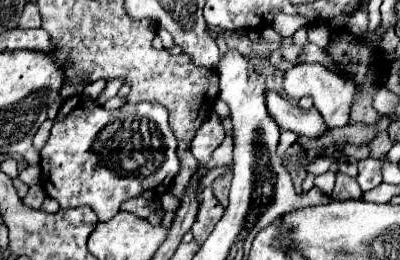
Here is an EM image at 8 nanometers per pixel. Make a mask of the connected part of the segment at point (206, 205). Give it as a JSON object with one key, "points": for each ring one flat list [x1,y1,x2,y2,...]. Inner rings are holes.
{"points":[[205,188,201,192,201,204,199,204,199,212,195,218,195,224,191,228,191,232,195,234,195,240,205,242,205,236,209,236,209,232,215,228,217,220,223,216,223,206,219,204,219,200,213,196,211,188]]}

